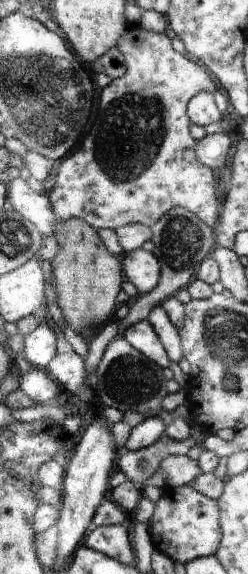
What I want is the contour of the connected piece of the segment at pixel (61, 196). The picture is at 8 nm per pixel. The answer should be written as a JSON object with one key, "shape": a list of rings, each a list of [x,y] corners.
{"shape":[[[133,25],[132,29],[128,29],[128,33],[124,33],[119,39],[117,48],[122,52],[126,62],[126,73],[121,78],[116,78],[111,81],[111,84],[107,86],[102,92],[102,105],[100,105],[100,115],[94,123],[94,129],[90,133],[90,137],[84,141],[82,149],[80,151],[74,151],[71,153],[72,157],[66,157],[64,159],[64,165],[60,165],[60,173],[58,173],[54,188],[50,191],[50,199],[57,215],[61,219],[72,219],[72,217],[80,217],[84,221],[88,221],[88,224],[96,229],[118,229],[122,228],[126,223],[144,224],[148,227],[152,227],[154,223],[160,221],[162,215],[166,215],[172,207],[180,206],[198,216],[200,221],[203,221],[214,229],[214,225],[218,224],[218,199],[216,199],[216,189],[214,189],[214,173],[212,171],[206,171],[206,166],[199,159],[196,159],[198,149],[196,147],[196,141],[190,137],[190,123],[188,123],[188,116],[186,115],[186,103],[190,103],[195,96],[199,93],[208,92],[214,94],[216,91],[216,85],[212,81],[212,77],[206,73],[206,69],[198,63],[194,63],[194,60],[190,61],[188,55],[180,55],[177,51],[174,51],[171,33],[152,33],[151,30],[144,29],[142,25]]]}

